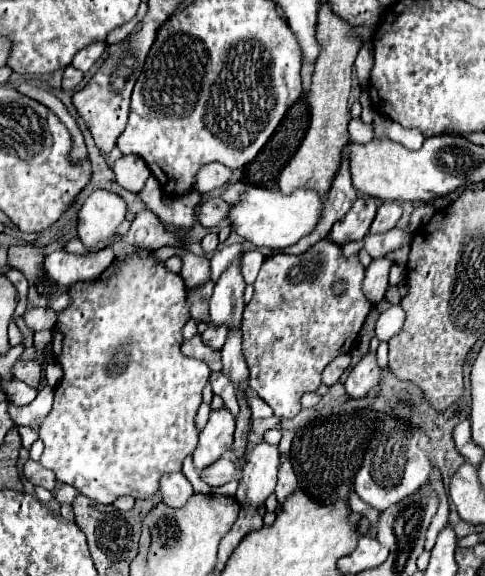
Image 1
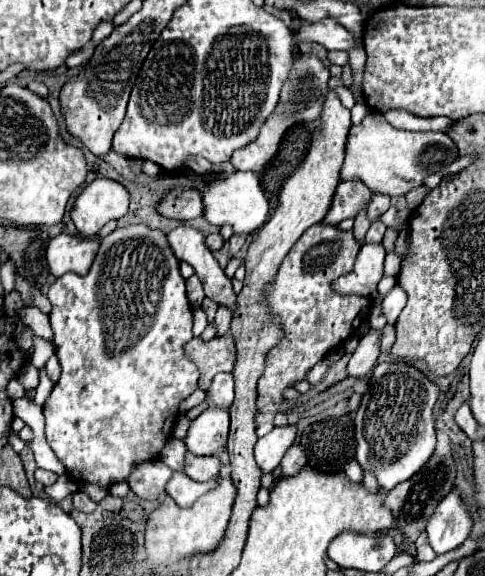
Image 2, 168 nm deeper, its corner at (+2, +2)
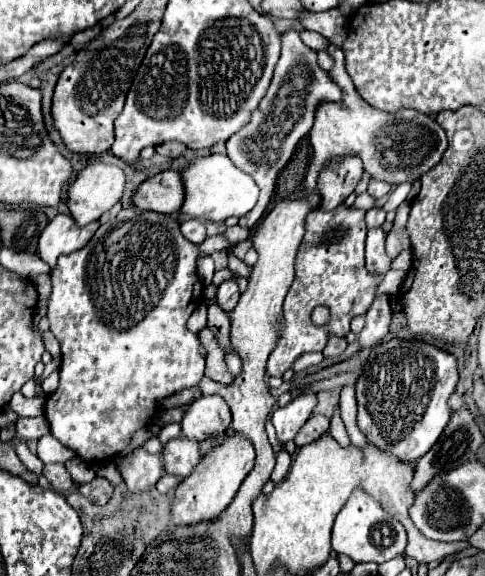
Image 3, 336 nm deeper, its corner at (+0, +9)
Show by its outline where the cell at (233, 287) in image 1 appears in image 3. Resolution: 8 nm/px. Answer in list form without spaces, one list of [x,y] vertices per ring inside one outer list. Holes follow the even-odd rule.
[[[295,30],[285,32],[281,58],[277,62],[269,92],[253,112],[251,122],[237,134],[233,134],[227,142],[227,156],[233,160],[237,168],[243,168],[243,172],[251,174],[261,190],[257,206],[249,214],[239,218],[239,226],[255,228],[255,224],[261,220],[269,204],[279,170],[289,162],[299,140],[311,130],[317,106],[321,102],[341,102],[341,96],[343,94],[339,86],[317,64],[317,52],[301,42],[299,32]]]

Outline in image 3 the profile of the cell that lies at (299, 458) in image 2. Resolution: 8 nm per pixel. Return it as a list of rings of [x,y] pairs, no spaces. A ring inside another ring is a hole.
[[[321,414],[311,416],[311,418],[307,420],[307,424],[305,424],[305,426],[297,432],[297,436],[295,436],[295,444],[297,444],[297,448],[315,442],[315,440],[321,438],[327,430],[329,430],[329,418],[321,416]]]

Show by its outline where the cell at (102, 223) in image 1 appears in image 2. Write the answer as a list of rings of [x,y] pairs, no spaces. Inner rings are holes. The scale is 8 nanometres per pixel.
[[[97,177],[77,195],[71,219],[83,237],[93,237],[111,219],[121,219],[127,209],[127,189],[113,179]]]

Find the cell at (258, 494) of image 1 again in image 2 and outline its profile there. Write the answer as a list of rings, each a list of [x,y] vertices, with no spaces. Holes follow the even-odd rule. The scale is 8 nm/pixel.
[[[275,425],[271,433],[267,433],[265,437],[261,437],[257,441],[255,461],[257,461],[257,465],[261,467],[263,473],[273,471],[281,463],[285,451],[295,441],[295,435],[297,435],[297,425],[285,425],[285,427]]]

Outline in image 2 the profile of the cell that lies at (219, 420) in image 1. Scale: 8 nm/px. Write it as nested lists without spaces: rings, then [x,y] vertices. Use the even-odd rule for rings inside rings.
[[[209,407],[191,421],[183,441],[187,449],[195,455],[213,455],[227,445],[227,433],[229,411],[221,407]]]

